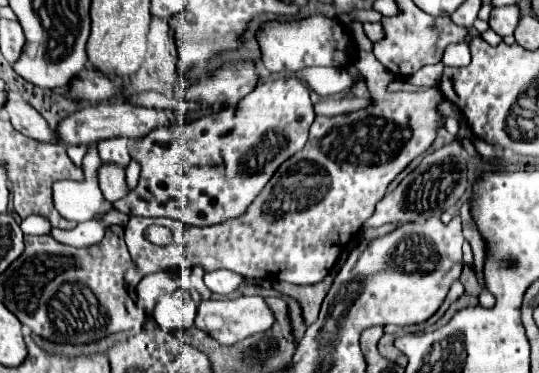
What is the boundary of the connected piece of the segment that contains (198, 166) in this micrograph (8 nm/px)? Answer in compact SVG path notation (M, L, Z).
M284 76L284 78L278 78L278 80L268 80L264 84L260 84L252 94L248 94L240 104L238 108L228 108L228 110L222 110L222 112L214 112L214 114L206 114L194 122L188 122L188 124L182 124L182 126L164 126L164 128L158 128L158 130L152 130L150 134L146 134L146 138L138 140L138 142L130 142L130 156L136 158L140 164L142 164L142 172L140 172L140 182L138 186L122 200L114 202L114 208L120 210L120 212L126 212L130 210L132 216L170 216L170 218L176 218L184 224L192 224L192 226L210 226L210 224L218 224L218 222L224 222L228 218L236 218L240 214L246 212L248 204L258 196L258 192L262 190L262 186L272 178L272 174L276 172L276 168L290 156L294 156L298 150L302 150L302 146L306 144L306 138L308 138L308 128L310 124L314 122L314 108L312 108L312 102L310 102L310 92L308 88L304 86L304 82L298 78L298 76Z

